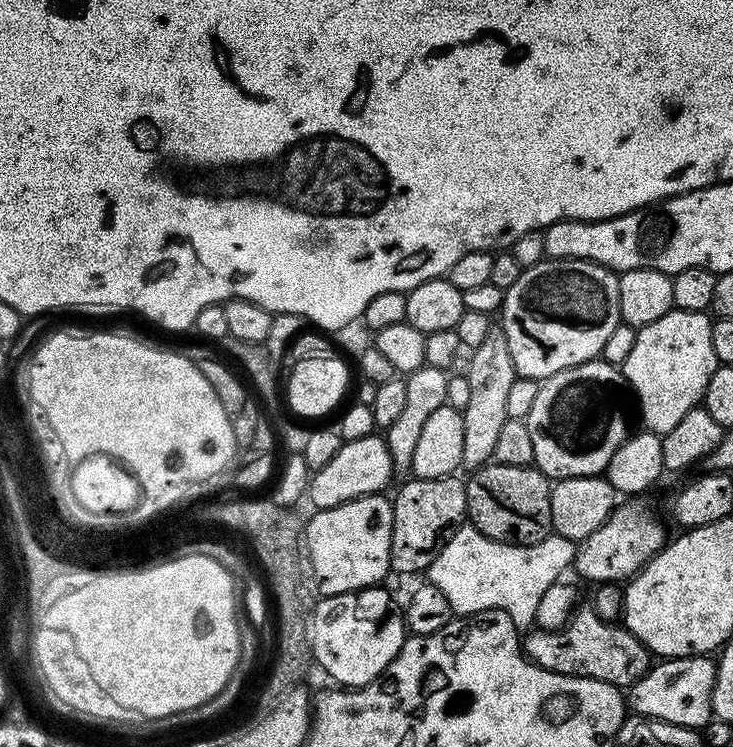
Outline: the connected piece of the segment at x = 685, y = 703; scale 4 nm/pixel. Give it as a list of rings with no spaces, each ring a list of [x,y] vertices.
[[[711,655],[703,656],[679,656],[676,660],[667,658],[653,663],[652,667],[641,680],[634,682],[626,692],[626,704],[637,716],[652,717],[656,720],[665,720],[677,723],[678,726],[703,730],[712,715],[712,691],[714,690],[714,678],[716,677],[716,660]]]

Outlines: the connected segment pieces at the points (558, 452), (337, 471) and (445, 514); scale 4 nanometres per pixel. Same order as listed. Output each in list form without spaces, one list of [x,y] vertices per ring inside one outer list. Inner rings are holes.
[[[602,358],[587,360],[573,368],[562,370],[543,381],[538,390],[534,407],[526,417],[530,439],[534,441],[534,464],[545,476],[553,481],[579,476],[598,476],[607,469],[614,450],[628,439],[628,412],[624,409],[624,399],[630,396],[627,380],[617,365],[608,364]]]
[[[373,434],[366,438],[346,440],[326,466],[311,473],[306,500],[307,503],[312,503],[311,507],[316,510],[342,506],[363,496],[383,493],[392,476],[394,477],[394,465],[387,439],[383,435]]]
[[[459,475],[443,476],[442,478],[408,478],[408,481],[397,490],[392,500],[394,514],[394,530],[390,538],[391,571],[398,572],[404,578],[409,578],[420,572],[427,573],[428,567],[446,546],[448,540],[460,527],[466,523],[468,507],[466,506],[465,481],[459,480]]]

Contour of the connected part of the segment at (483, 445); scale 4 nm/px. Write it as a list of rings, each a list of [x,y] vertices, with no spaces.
[[[494,330],[486,334],[482,346],[471,349],[472,361],[468,364],[466,375],[470,382],[470,402],[463,410],[462,422],[462,458],[463,467],[468,470],[483,468],[492,460],[494,446],[498,443],[502,426],[508,421],[506,401],[510,386],[518,379],[514,358],[510,358],[510,346],[506,342],[506,334],[502,330]]]

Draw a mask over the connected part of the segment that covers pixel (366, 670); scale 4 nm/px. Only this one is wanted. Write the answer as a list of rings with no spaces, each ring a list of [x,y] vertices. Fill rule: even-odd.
[[[373,586],[371,588],[359,588],[357,592],[347,592],[346,594],[334,594],[333,596],[320,596],[313,603],[312,615],[308,617],[308,641],[312,647],[312,659],[332,680],[337,680],[337,685],[343,686],[348,690],[357,688],[365,688],[370,682],[374,682],[386,669],[390,666],[390,662],[394,662],[396,655],[402,650],[406,639],[406,623],[405,613],[402,611],[401,605],[396,605],[397,597],[393,593],[388,592],[383,586]]]

